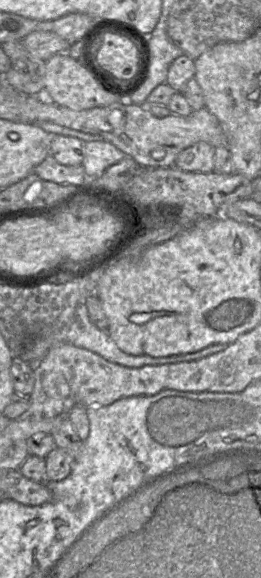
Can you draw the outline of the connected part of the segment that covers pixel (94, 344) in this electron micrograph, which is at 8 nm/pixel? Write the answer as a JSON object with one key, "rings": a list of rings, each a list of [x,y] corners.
{"rings":[[[80,304],[76,308],[74,321],[66,335],[66,343],[94,352],[107,361],[128,368],[195,361],[219,353],[228,345],[214,344],[197,352],[172,355],[169,357],[156,358],[148,355],[129,355],[118,348],[107,331],[98,328],[91,322],[84,304]]]}

